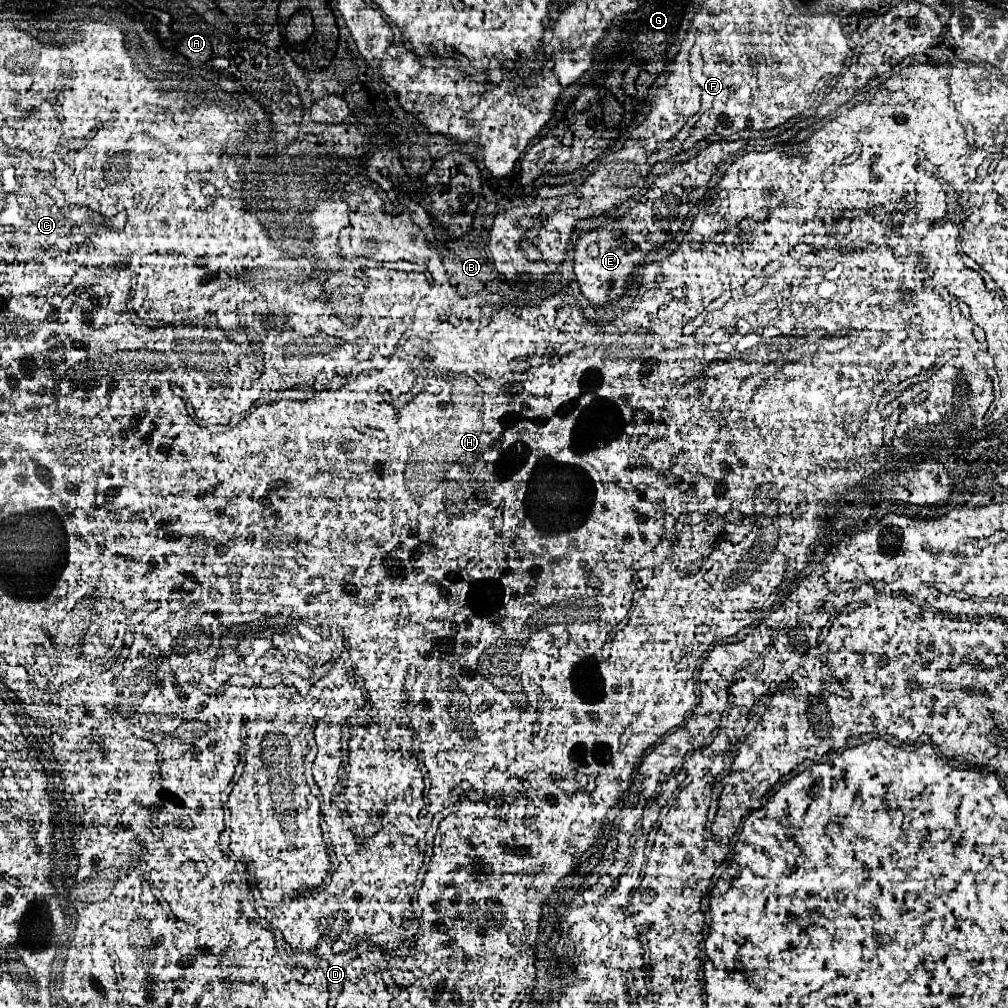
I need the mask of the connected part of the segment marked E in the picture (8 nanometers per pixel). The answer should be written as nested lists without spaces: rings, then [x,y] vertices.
[[[738,140],[710,142],[692,160],[674,164],[670,172],[660,174],[654,180],[654,184],[646,190],[646,194],[638,198],[636,204],[624,216],[606,218],[602,226],[582,232],[572,248],[574,273],[582,294],[594,306],[602,306],[604,302],[610,302],[616,296],[620,296],[630,282],[628,276],[634,274],[634,266],[644,262],[644,254],[654,246],[674,240],[674,234],[682,226],[682,220],[688,216],[690,206],[696,204],[702,198],[704,190],[708,188],[710,176],[716,172],[716,166],[740,148],[742,146],[738,144]]]

